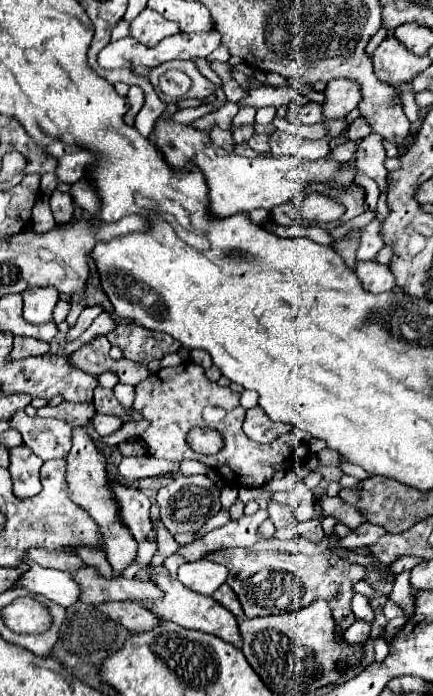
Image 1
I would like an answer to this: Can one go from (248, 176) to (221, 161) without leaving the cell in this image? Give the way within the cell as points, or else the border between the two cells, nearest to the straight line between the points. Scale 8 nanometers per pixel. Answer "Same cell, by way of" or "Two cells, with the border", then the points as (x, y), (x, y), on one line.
Same cell, by way of (235, 171)

